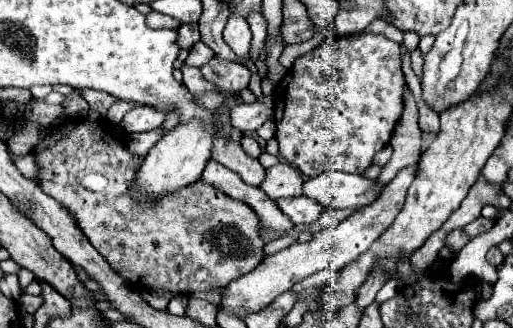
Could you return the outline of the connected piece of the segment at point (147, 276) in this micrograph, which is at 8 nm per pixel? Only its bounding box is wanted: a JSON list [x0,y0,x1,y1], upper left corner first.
[36,120,264,294]

